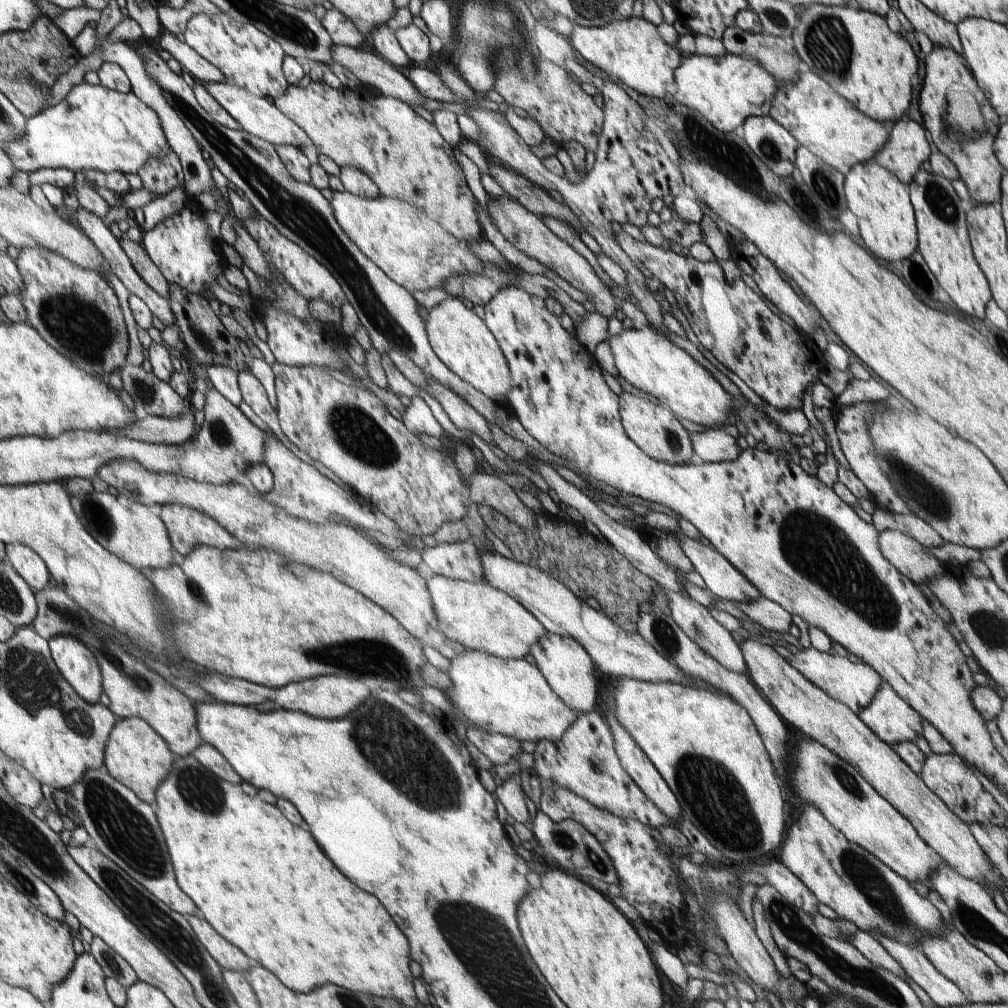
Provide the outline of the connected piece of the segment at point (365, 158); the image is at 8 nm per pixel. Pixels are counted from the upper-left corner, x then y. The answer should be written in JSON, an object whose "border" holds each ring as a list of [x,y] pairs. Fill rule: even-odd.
{"border":[[[309,82],[305,88],[289,86],[281,98],[273,100],[273,104],[307,134],[317,154],[329,156],[339,168],[357,168],[365,172],[379,186],[379,194],[383,194],[385,198],[405,200],[411,206],[423,210],[429,218],[439,222],[439,226],[443,226],[443,230],[449,232],[453,238],[465,240],[469,244],[479,242],[481,224],[475,206],[477,200],[467,188],[461,168],[455,162],[455,148],[441,138],[435,124],[425,122],[419,114],[413,112],[409,104],[381,94],[371,96],[367,90],[365,96],[347,88],[335,90],[325,86],[323,82]]]}

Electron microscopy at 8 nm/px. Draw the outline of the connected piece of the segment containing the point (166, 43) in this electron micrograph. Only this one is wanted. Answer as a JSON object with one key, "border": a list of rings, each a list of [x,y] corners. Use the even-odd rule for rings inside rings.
{"border":[[[163,32],[159,46],[163,48],[165,56],[173,56],[179,66],[183,68],[183,72],[187,72],[195,82],[215,82],[215,84],[225,84],[225,74],[215,68],[211,62],[207,62],[205,58],[201,58],[193,48],[187,46],[187,42],[177,42],[177,38],[173,34]]]}

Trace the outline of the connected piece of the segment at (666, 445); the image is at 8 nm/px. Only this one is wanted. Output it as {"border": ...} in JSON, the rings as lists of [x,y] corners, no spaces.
{"border":[[[621,392],[619,394],[619,416],[625,434],[643,450],[649,458],[667,462],[667,464],[691,464],[695,462],[695,452],[691,446],[691,434],[683,430],[683,426],[677,422],[677,416],[663,408],[661,404],[653,404],[649,400],[643,400],[639,396]]]}

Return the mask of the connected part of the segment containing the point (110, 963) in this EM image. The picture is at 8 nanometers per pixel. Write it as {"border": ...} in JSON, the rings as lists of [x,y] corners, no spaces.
{"border":[[[93,938],[91,950],[87,952],[93,954],[93,958],[99,962],[105,978],[115,978],[125,990],[137,982],[137,974],[133,972],[133,968],[117,952],[113,952],[101,938]]]}

